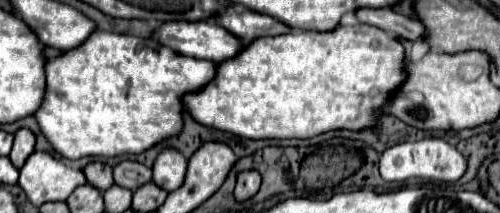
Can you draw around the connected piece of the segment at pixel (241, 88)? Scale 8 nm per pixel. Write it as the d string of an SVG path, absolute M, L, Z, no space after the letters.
M356 24L356 26L338 26L330 32L300 32L300 34L280 34L280 36L266 36L266 38L258 38L252 40L248 44L242 46L242 50L234 56L228 58L220 64L216 64L216 74L214 80L210 80L210 84L202 86L202 90L198 92L190 92L186 96L182 96L182 106L184 110L200 124L210 126L210 128L218 128L242 138L312 138L318 136L322 132L328 130L338 130L338 128L348 128L348 130L360 130L360 128L370 128L376 124L376 114L380 112L382 104L386 102L386 98L390 96L390 92L394 92L400 84L404 76L404 48L400 42L396 42L388 32L378 30L376 26L368 26L368 24Z

